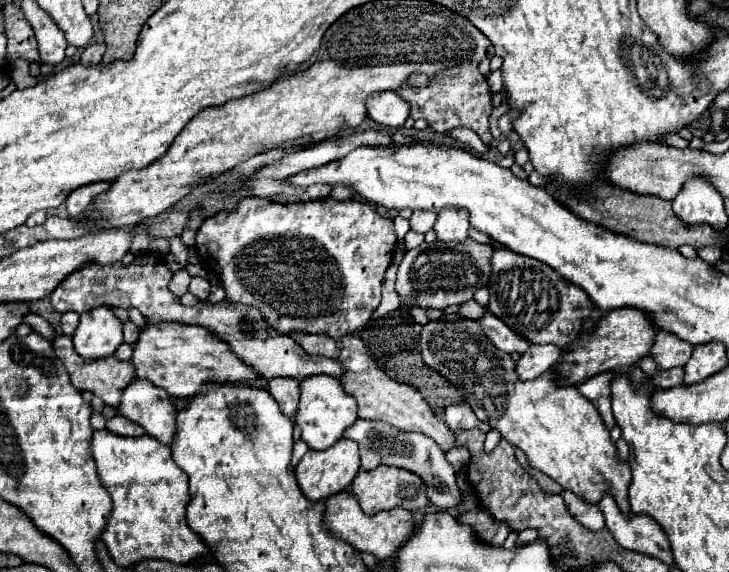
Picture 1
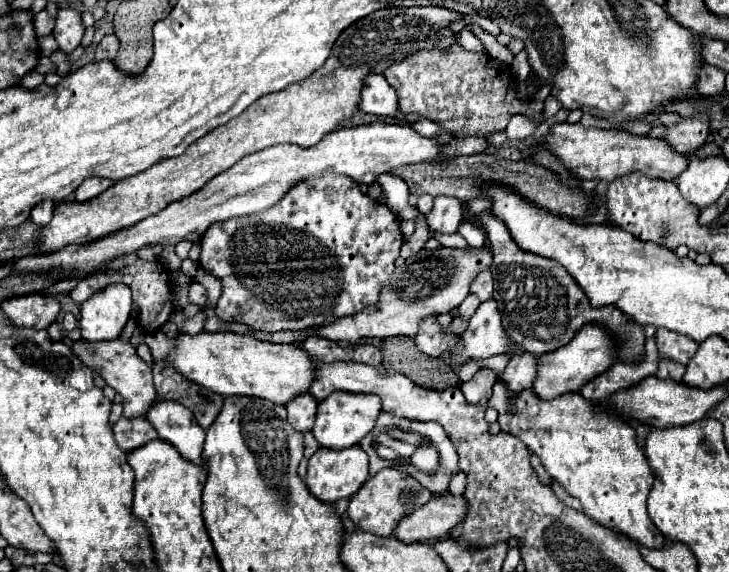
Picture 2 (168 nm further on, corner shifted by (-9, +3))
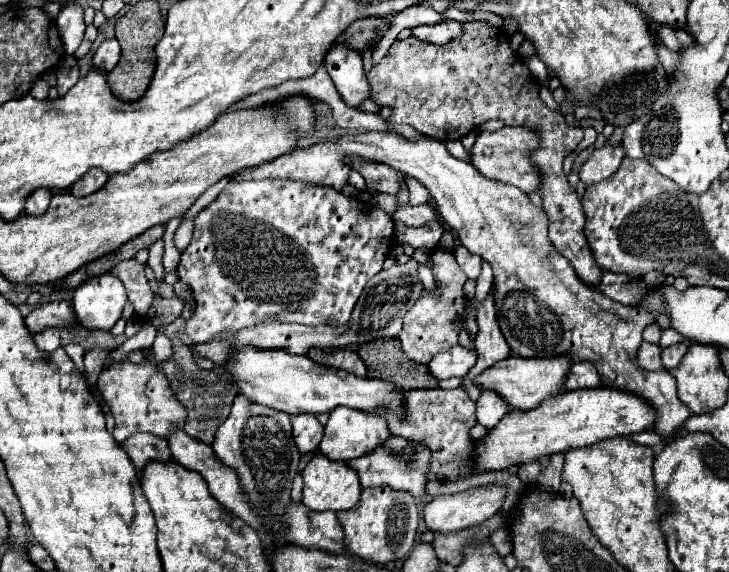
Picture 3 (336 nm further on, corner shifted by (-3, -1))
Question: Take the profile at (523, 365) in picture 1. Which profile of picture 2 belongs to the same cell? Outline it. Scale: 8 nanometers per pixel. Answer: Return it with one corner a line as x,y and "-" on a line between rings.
525,352
519,356
513,356
511,362
507,364
507,368
503,370
501,378
509,384
509,388
513,392
519,392
523,388
529,388
533,384
533,378
537,376
537,366
535,366
535,358
533,354

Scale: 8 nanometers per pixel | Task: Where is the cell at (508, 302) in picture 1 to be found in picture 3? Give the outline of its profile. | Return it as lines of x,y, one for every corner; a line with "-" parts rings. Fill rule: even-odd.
375,130
357,136
349,134
305,150
297,148
257,168
247,168
239,172
233,182
291,178
341,190
351,172
343,158
353,154
383,162
397,172
419,180
429,190
437,214
451,230
457,232
461,244
491,264
495,274
493,284
499,326
509,348
513,348
517,356
555,358
567,354
573,362
601,356
601,370
597,372
607,388
631,392
651,404
655,410
653,432
659,432
659,436
669,442
679,430
683,430
683,420
691,418
691,412
677,398
673,376
669,372
641,370
635,360
635,352
643,342
641,334
655,322
655,316
609,300
599,290
583,284
575,276
571,264
567,264
547,238
547,218
543,216
543,210
537,208
519,188
483,178
469,162
453,158
441,140
421,138
411,142
399,134
-
619,344
629,344
629,354
611,354

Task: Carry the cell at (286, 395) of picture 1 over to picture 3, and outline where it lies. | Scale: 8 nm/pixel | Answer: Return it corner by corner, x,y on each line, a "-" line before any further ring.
313,414
293,416
293,440
301,454
315,452
319,448
321,438
323,438
323,426

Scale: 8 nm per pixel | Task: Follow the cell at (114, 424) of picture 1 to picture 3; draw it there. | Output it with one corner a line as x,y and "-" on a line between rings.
133,434
131,440
123,444
123,450
131,456
131,462
137,468
137,472
143,472
143,464
147,464
147,460
163,462
171,458
167,442
151,434

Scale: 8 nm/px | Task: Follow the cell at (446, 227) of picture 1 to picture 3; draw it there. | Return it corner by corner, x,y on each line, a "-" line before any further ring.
397,204
395,212
393,212
393,222
403,224
403,226
423,226
425,222
437,220
435,210
429,204
421,204
421,206
411,206
411,204

